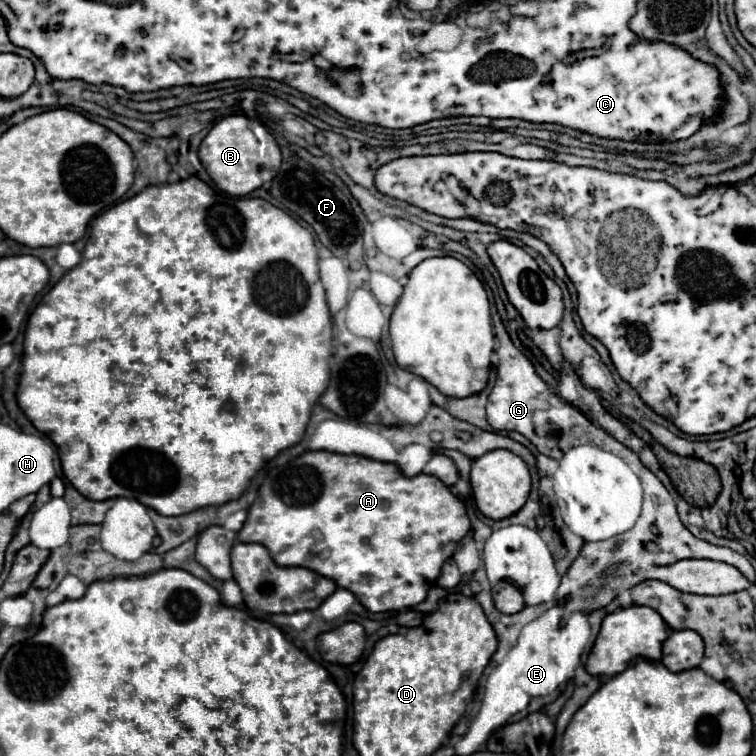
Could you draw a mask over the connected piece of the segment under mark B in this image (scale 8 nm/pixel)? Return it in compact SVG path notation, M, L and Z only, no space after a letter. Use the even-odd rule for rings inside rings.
M230 115L230 117L224 117L222 121L218 121L210 129L210 133L200 143L198 155L200 155L200 161L202 161L204 169L208 171L208 175L212 177L212 181L216 183L216 187L220 191L224 191L228 195L234 195L234 197L244 197L244 195L248 195L254 189L264 185L258 147L260 147L260 143L250 129L248 117ZM238 125L248 125L248 129L242 129L242 133L238 135Z

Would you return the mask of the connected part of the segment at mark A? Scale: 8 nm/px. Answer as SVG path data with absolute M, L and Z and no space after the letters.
M306 451L304 455L292 459L288 463L288 467L282 465L282 467L276 467L268 473L264 483L260 485L258 499L248 509L248 519L246 519L244 527L238 531L238 541L262 543L272 553L272 559L278 565L284 565L284 567L300 565L300 567L312 569L312 571L316 571L324 577L336 579L336 585L344 587L344 589L352 589L352 593L356 593L358 601L368 611L380 613L380 611L404 611L404 609L410 609L410 607L422 603L428 589L434 585L436 577L440 575L440 565L448 557L452 557L452 553L456 549L456 543L468 533L468 529L470 529L470 521L468 521L464 503L458 497L454 497L450 493L450 489L440 479L436 479L432 475L420 473L416 477L404 477L400 473L400 469L392 463L380 463L380 461L360 457L360 455L338 455L338 453L330 453L330 451Z

